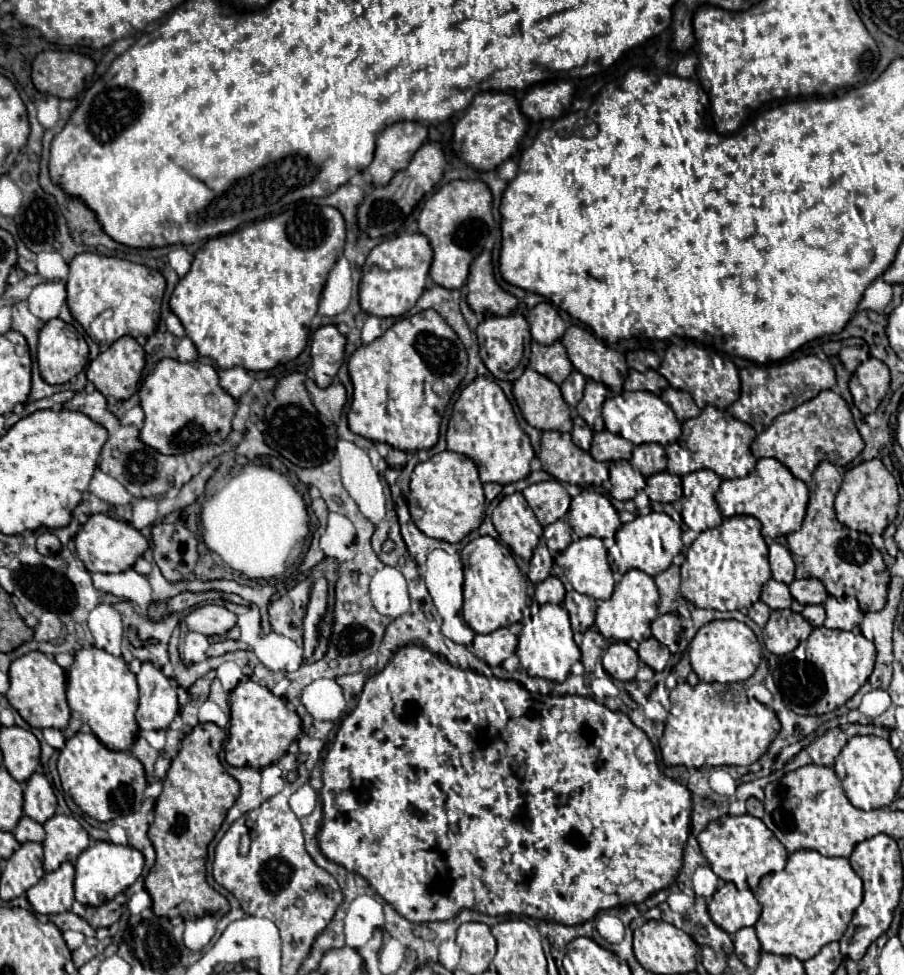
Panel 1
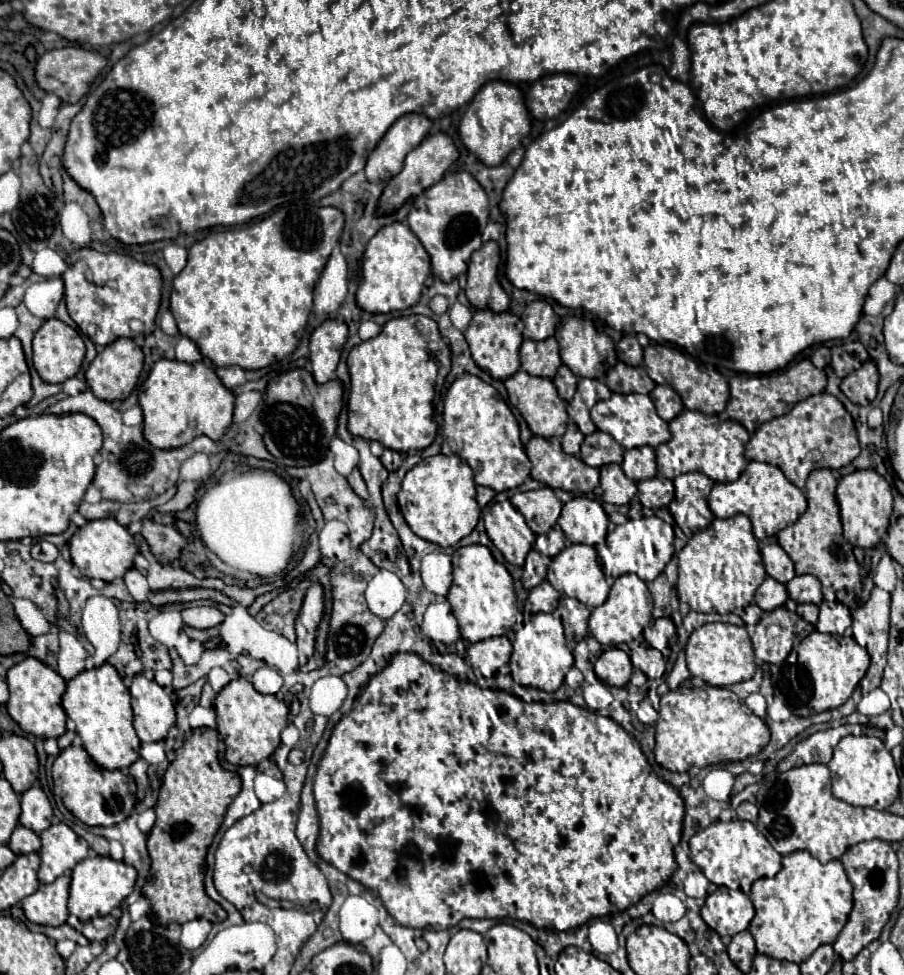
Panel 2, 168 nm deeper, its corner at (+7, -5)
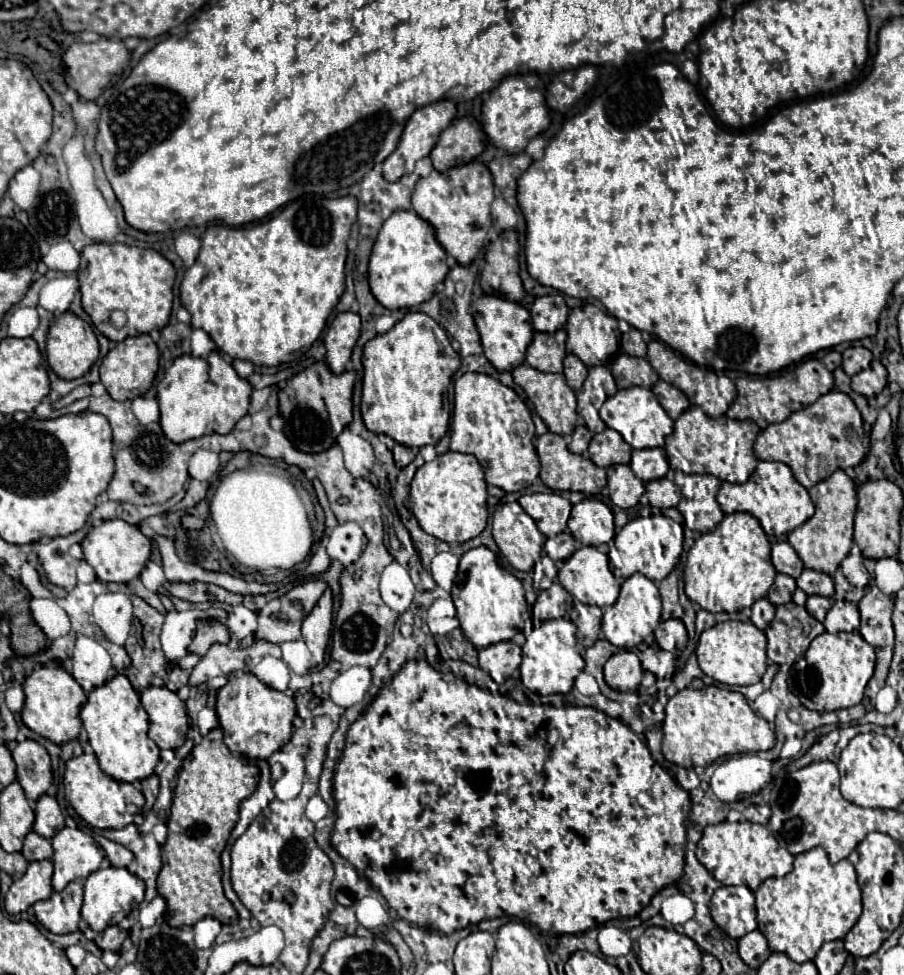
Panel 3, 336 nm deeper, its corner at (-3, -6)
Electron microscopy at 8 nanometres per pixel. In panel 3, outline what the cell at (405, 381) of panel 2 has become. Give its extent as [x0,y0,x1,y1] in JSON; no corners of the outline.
[362,312,460,448]

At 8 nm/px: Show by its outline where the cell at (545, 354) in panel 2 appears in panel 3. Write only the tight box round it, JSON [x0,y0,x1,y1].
[526,330,566,372]

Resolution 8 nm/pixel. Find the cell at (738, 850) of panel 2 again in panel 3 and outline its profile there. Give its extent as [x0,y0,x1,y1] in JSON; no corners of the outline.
[696,822,794,892]

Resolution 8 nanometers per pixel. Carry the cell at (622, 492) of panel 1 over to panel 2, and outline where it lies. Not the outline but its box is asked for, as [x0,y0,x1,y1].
[600,465,636,505]

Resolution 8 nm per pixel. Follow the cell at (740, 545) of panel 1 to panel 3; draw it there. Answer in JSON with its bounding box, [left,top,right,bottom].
[684,512,776,612]

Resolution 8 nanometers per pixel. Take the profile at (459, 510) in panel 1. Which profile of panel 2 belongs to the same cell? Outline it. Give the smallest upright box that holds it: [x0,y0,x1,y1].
[398,455,480,547]

